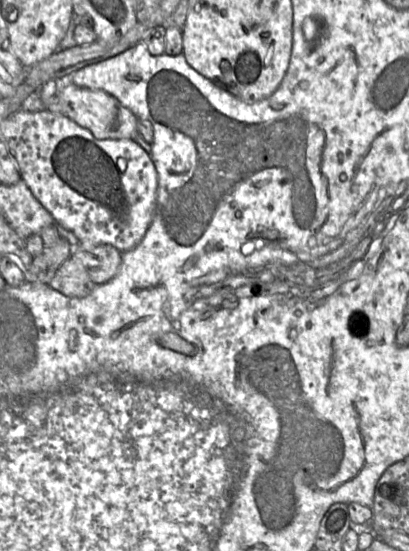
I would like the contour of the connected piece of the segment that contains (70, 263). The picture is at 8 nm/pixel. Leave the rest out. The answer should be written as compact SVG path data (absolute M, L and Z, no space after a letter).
M73 257L61 264L48 285L69 298L87 297L96 288L82 264Z

